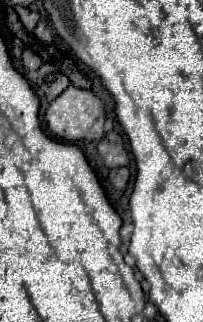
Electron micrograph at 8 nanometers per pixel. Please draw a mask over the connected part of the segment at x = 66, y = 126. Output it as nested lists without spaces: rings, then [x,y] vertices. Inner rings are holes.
[[[70,85],[46,109],[46,127],[56,137],[76,143],[78,139],[100,141],[104,137],[102,101],[86,89]]]

